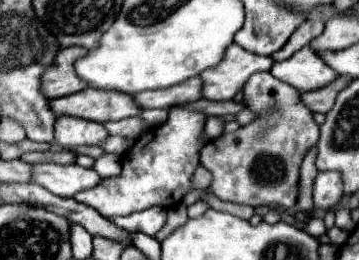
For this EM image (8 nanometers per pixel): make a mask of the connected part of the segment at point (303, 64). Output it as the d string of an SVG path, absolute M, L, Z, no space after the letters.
M306 45L290 59L274 63L270 71L276 79L296 87L298 91L316 91L330 85L338 75Z

